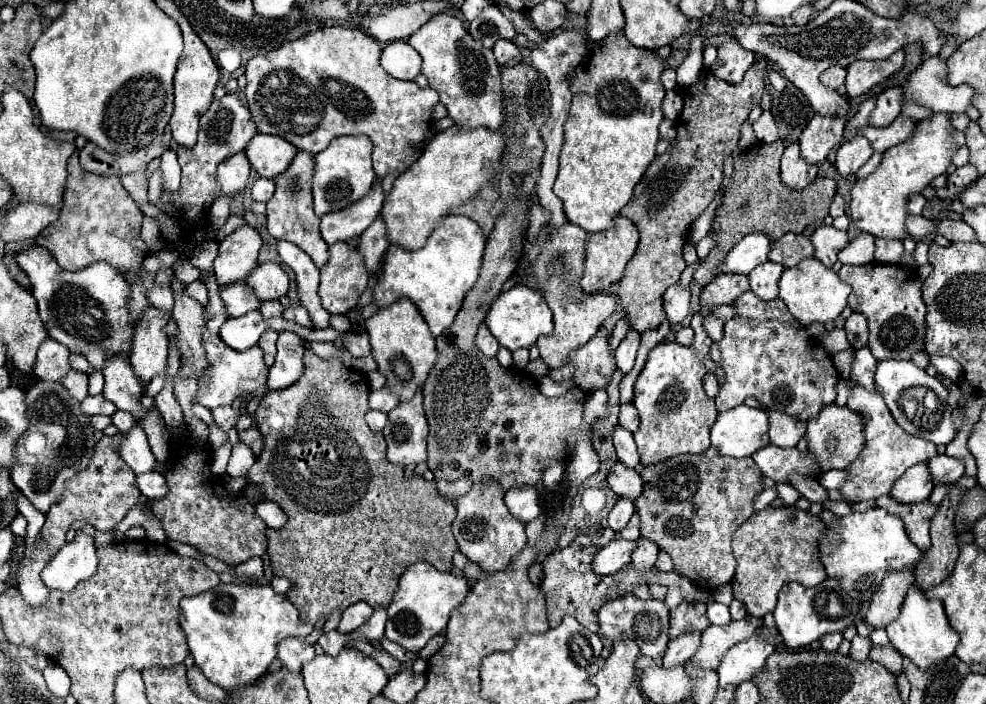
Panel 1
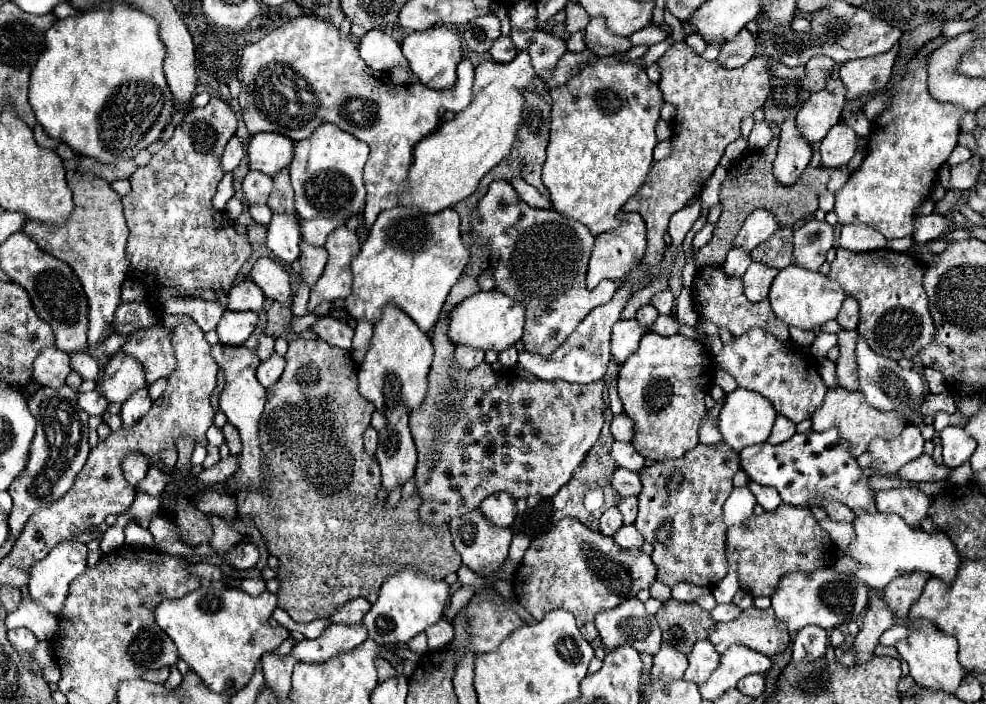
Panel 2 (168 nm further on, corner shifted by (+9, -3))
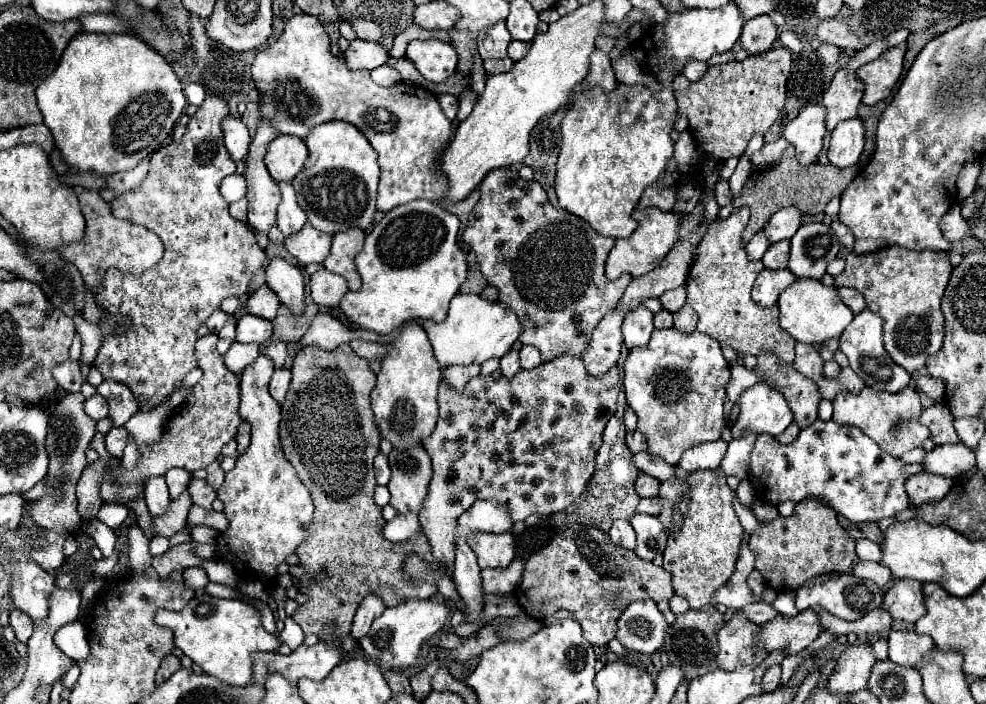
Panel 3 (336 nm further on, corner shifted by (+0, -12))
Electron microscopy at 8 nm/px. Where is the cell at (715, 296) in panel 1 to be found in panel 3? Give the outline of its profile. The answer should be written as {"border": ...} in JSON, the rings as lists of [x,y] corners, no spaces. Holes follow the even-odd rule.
{"border":[[[757,232],[751,240],[749,240],[749,244],[745,246],[745,252],[747,252],[747,258],[749,260],[761,260],[763,258],[763,254],[765,254],[765,250],[769,248],[769,242],[765,240],[765,236],[761,236],[761,232]]]}

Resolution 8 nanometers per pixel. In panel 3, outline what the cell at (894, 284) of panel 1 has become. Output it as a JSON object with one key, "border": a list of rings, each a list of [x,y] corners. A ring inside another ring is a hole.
{"border":[[[901,246],[881,248],[871,254],[847,256],[845,270],[835,278],[835,288],[855,288],[865,296],[867,308],[883,320],[883,344],[895,364],[907,372],[925,368],[929,356],[943,346],[941,296],[951,276],[949,258],[931,250],[913,252]]]}

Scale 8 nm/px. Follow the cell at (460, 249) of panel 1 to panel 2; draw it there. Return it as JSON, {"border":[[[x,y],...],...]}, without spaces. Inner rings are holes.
{"border":[[[392,207],[378,215],[360,253],[352,259],[354,287],[344,299],[354,319],[380,321],[384,305],[392,303],[410,315],[422,331],[438,321],[440,309],[468,263],[468,249],[460,239],[460,217],[454,209],[424,213],[416,207]]]}

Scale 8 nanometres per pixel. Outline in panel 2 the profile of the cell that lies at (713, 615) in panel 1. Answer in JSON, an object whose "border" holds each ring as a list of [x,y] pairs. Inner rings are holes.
{"border":[[[734,603],[716,605],[716,607],[710,611],[710,615],[712,615],[712,619],[714,619],[716,623],[720,623],[720,621],[732,621],[732,619],[736,619],[740,613],[742,613],[740,607],[736,607]]]}

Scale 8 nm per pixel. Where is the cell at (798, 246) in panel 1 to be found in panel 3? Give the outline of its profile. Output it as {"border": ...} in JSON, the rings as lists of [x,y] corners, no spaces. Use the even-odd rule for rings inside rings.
{"border":[[[781,240],[777,244],[771,244],[771,248],[763,256],[765,268],[771,268],[771,270],[787,268],[787,264],[789,264],[789,248],[791,248],[789,240]]]}

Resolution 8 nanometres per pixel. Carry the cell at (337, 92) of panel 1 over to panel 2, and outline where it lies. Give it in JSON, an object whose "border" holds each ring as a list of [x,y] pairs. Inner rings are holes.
{"border":[[[310,15],[294,17],[260,41],[244,47],[238,79],[242,83],[238,101],[252,135],[274,131],[300,141],[318,125],[330,121],[370,145],[370,159],[364,169],[368,191],[364,209],[366,229],[372,227],[382,209],[398,205],[412,165],[414,145],[438,129],[440,109],[458,113],[470,105],[474,81],[456,79],[450,91],[436,91],[418,83],[394,85],[388,75],[376,73],[362,63],[358,43],[342,37],[334,25]]]}

